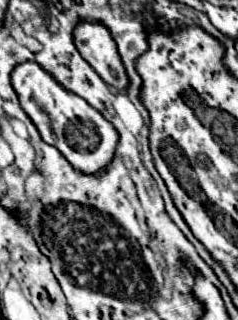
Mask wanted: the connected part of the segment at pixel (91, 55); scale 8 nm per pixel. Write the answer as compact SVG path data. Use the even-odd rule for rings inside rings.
M84 21L76 27L74 41L80 55L92 65L104 83L116 87L122 95L126 95L128 75L108 29L100 23Z

